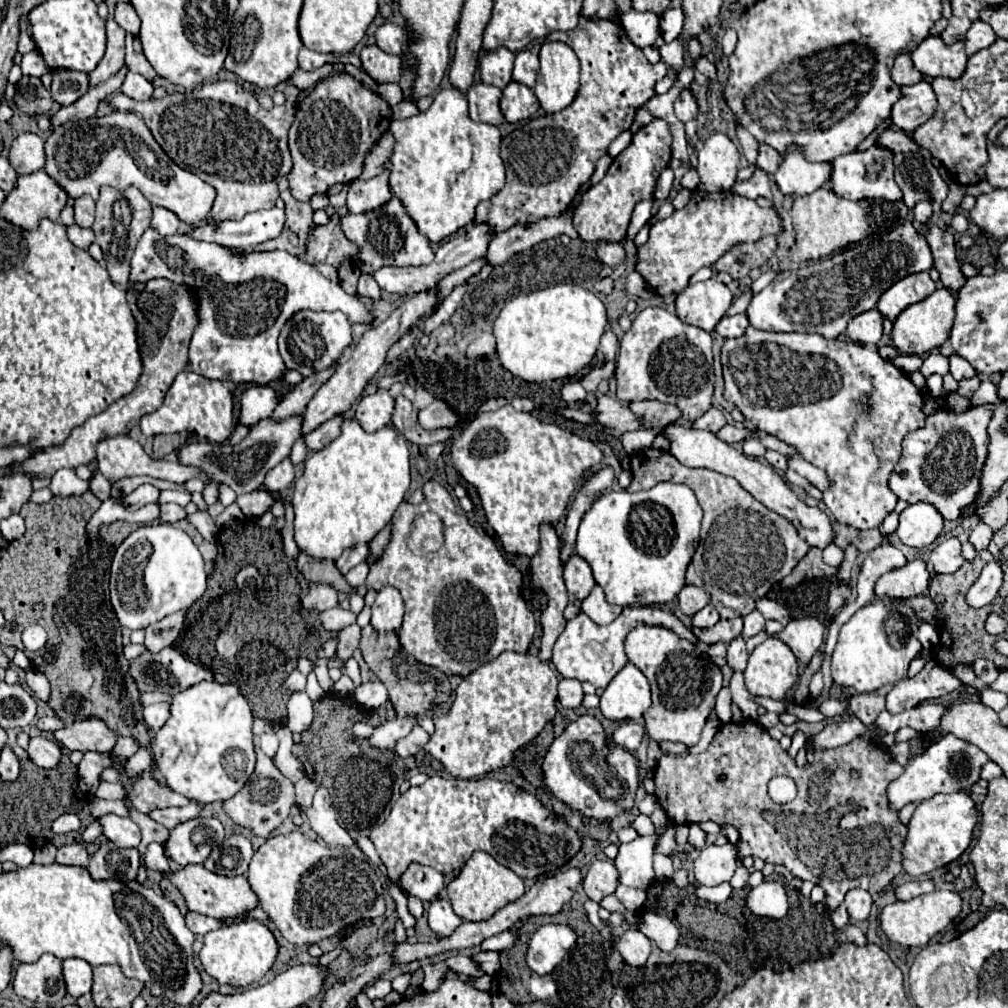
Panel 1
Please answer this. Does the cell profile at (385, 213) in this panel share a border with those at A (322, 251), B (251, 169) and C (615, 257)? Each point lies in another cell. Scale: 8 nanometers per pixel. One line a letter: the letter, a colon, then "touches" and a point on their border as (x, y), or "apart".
A: touches (345, 236)
B: apart
C: apart

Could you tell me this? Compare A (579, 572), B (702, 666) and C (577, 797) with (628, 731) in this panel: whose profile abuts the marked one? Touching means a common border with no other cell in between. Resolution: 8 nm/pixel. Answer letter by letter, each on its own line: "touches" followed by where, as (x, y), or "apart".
A: apart
B: touches (644, 726)
C: touches (622, 747)

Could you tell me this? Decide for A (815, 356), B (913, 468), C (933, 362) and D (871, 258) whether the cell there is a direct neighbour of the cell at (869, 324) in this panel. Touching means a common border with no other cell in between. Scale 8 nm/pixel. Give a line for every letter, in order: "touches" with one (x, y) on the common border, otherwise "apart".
A: touches (860, 342)
B: apart
C: apart
D: touches (856, 316)

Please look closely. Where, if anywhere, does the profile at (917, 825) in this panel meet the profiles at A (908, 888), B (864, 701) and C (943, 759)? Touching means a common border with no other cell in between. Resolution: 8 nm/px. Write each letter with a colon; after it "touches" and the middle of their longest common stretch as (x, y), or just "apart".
A: touches (919, 877)
B: apart
C: touches (941, 792)

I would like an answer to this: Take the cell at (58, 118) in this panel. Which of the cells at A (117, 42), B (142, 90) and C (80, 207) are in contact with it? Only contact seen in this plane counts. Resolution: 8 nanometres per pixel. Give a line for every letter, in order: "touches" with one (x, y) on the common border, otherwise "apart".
A: touches (107, 79)
B: touches (124, 80)
C: apart

